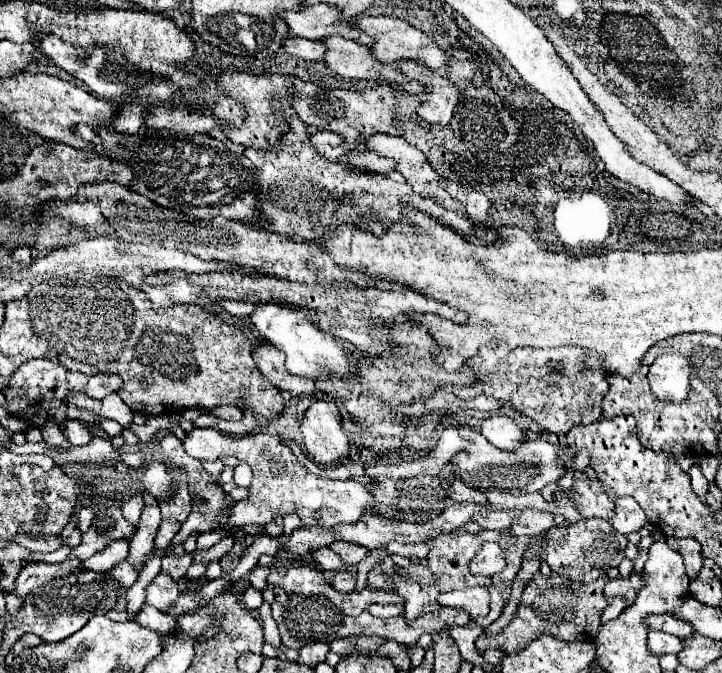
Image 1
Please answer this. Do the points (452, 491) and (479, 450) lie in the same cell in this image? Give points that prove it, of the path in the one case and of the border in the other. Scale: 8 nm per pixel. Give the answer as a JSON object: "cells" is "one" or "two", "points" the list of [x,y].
{"cells":"two","points":[[454,477],[460,478],[467,486],[470,486],[471,488],[486,493]]}

